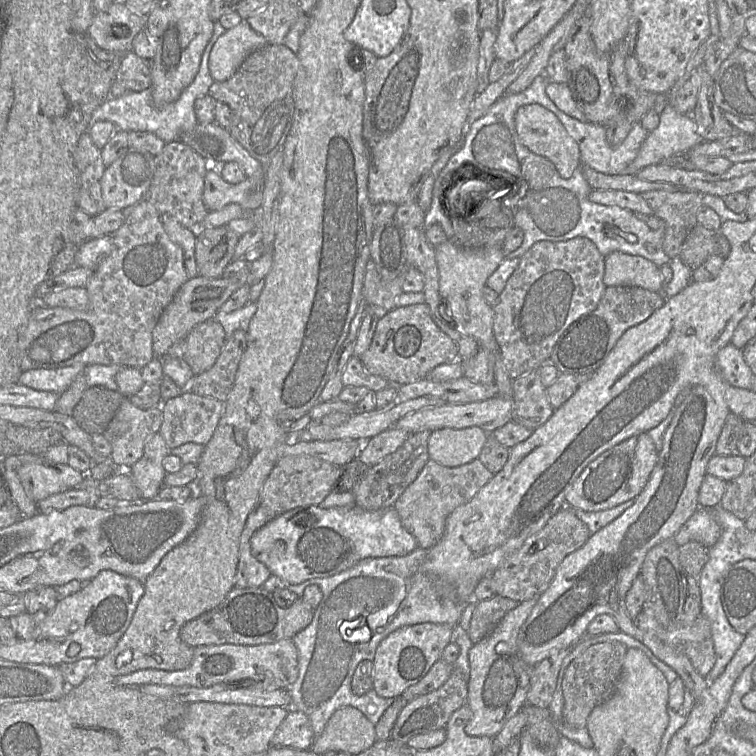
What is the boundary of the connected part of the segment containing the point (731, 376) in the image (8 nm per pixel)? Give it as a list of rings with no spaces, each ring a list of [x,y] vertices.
[[[732,342],[717,353],[716,367],[728,384],[751,391],[754,374],[744,361],[741,349],[735,347]]]

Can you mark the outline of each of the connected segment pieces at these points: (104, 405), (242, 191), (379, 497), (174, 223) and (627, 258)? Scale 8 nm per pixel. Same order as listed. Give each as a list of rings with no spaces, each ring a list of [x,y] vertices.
[[[102,386],[87,387],[71,416],[90,435],[103,434],[125,398]]]
[[[210,165],[204,178],[203,203],[208,211],[236,203],[246,211],[259,212],[264,183],[264,176],[246,176],[242,182],[232,184],[223,179],[215,165]]]
[[[425,430],[410,434],[403,445],[394,453],[369,467],[361,481],[351,491],[356,506],[368,511],[393,508],[397,499],[413,483],[429,460],[428,442],[433,431]]]
[[[161,214],[162,225],[170,239],[179,245],[184,253],[184,266],[188,278],[198,275],[195,246],[198,229],[183,226],[170,214]]]
[[[614,251],[605,257],[603,283],[610,286],[635,286],[658,292],[664,285],[661,270],[641,256]]]

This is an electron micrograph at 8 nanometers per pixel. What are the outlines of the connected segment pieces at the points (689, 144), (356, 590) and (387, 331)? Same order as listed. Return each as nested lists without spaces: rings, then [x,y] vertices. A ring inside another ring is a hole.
[[[668,103],[658,127],[647,135],[636,158],[618,175],[636,175],[646,166],[686,154],[702,141],[706,140],[698,134],[693,116],[680,114]]]
[[[417,547],[404,556],[366,558],[333,576],[313,578],[285,587],[298,598],[310,585],[318,586],[322,592],[321,602],[314,609],[311,622],[291,639],[298,653],[298,677],[287,688],[290,710],[299,710],[308,717],[314,738],[321,734],[331,715],[343,706],[357,708],[376,726],[385,710],[393,703],[395,698],[382,698],[374,689],[363,695],[355,695],[351,690],[351,678],[357,665],[364,660],[373,661],[378,645],[391,632],[419,623],[457,626],[463,605],[454,599],[451,586],[425,568],[426,558],[427,550]]]
[[[426,303],[396,307],[380,318],[369,348],[360,356],[368,373],[399,385],[418,382],[437,366],[457,360],[457,344],[437,326]]]

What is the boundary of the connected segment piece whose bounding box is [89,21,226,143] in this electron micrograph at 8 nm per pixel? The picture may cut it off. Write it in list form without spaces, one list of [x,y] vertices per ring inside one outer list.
[[[219,21],[214,22],[213,34],[202,54],[198,73],[191,84],[182,91],[176,101],[163,106],[155,105],[152,87],[140,92],[127,91],[118,98],[111,97],[106,99],[93,112],[89,127],[98,121],[110,121],[116,126],[116,130],[151,132],[165,143],[180,140],[180,136],[183,133],[191,131],[198,124],[194,111],[194,102],[197,98],[208,95],[209,88],[214,82],[209,71],[209,56],[215,42],[225,31],[225,28]]]

